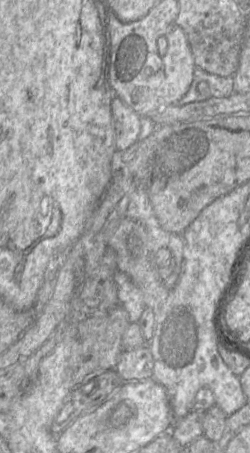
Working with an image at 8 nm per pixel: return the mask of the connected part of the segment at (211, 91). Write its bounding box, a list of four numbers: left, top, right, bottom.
[177,66,234,104]

